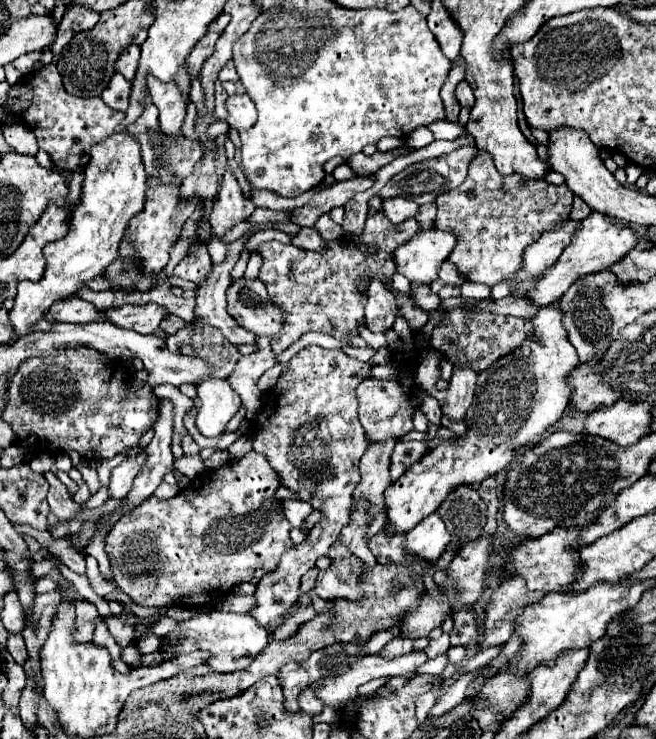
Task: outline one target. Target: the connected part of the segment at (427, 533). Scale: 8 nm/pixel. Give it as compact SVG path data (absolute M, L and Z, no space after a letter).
M438 511L422 519L406 535L406 549L414 551L420 559L438 559L446 545L450 543L450 533Z

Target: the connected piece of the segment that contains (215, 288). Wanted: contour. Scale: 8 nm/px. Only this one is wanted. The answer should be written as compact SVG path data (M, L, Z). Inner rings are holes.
M244 235L242 239L234 241L234 247L230 247L230 259L226 259L226 263L222 267L218 267L218 271L214 271L214 275L206 275L206 279L210 279L210 283L202 283L202 287L198 289L196 295L196 309L194 309L194 323L200 325L214 325L220 331L224 331L226 339L232 343L254 343L256 337L250 335L246 329L242 329L228 313L226 309L226 289L230 287L230 271L234 267L234 263L240 257L240 251L244 247L244 241L250 237Z

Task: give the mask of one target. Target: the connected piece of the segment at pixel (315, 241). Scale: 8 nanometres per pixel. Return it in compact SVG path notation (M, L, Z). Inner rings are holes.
M302 227L300 233L292 239L292 243L298 245L298 247L302 247L302 249L310 249L310 251L318 251L318 253L326 251L326 243L320 237L320 233L314 231L314 229L310 229L310 227Z

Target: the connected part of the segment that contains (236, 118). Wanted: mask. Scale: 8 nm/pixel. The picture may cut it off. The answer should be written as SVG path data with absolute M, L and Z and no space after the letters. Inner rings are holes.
M246 93L228 97L226 111L228 111L226 123L236 131L250 129L256 123L256 107L254 107L252 99Z

